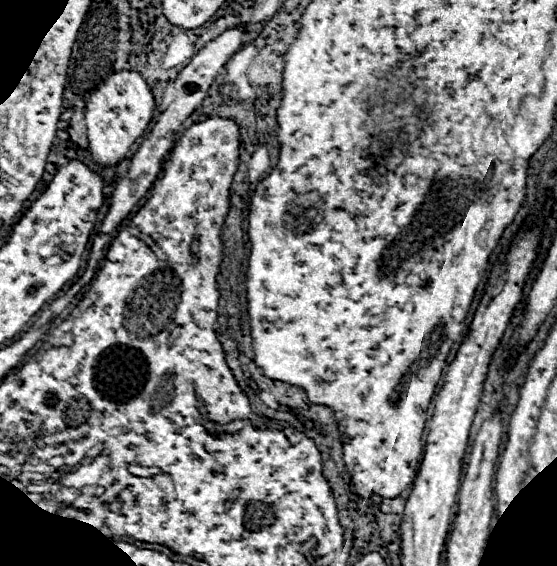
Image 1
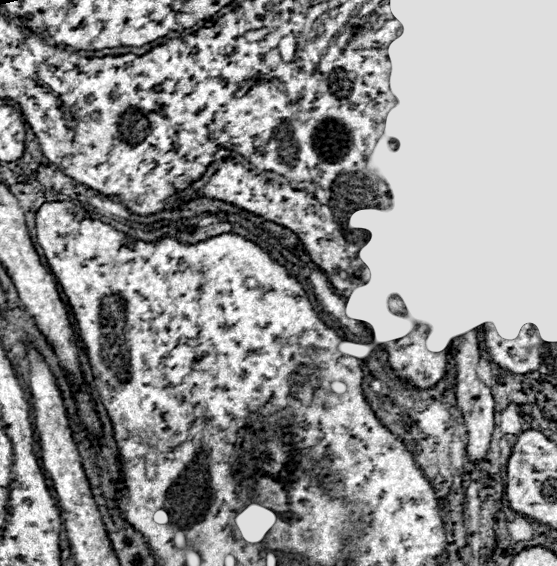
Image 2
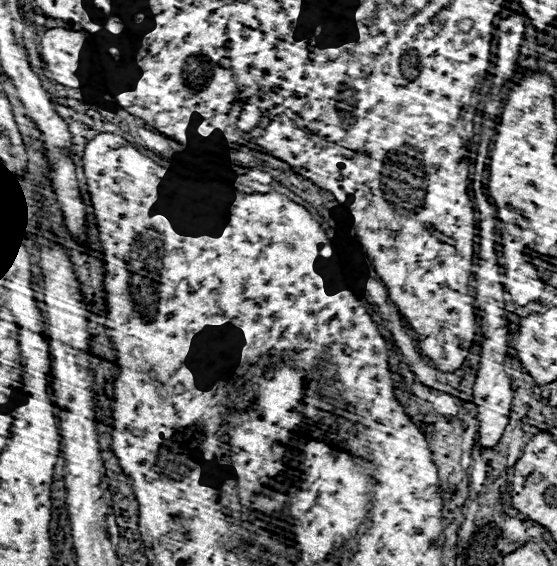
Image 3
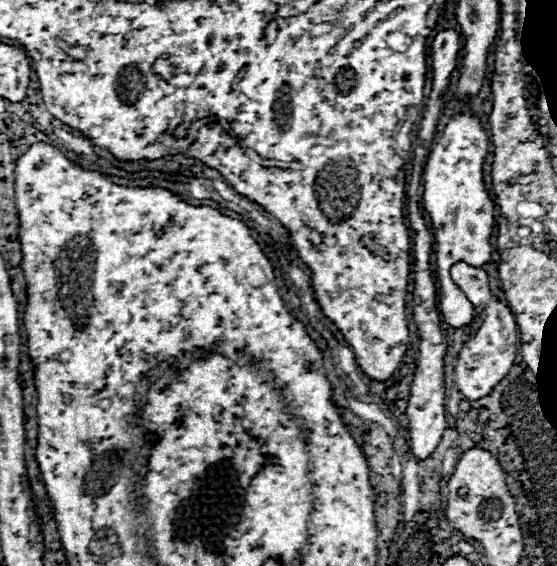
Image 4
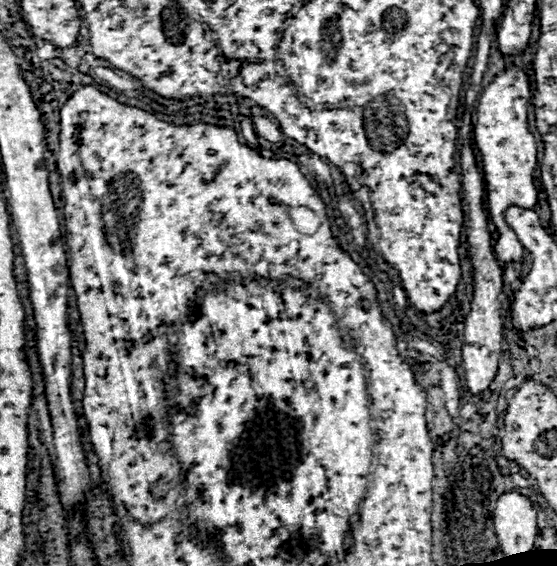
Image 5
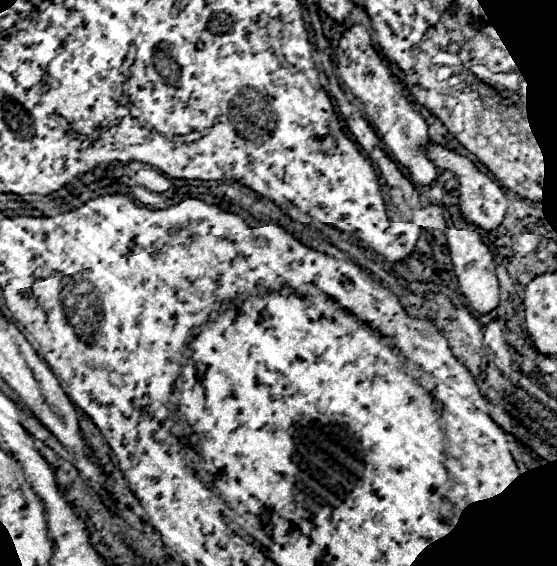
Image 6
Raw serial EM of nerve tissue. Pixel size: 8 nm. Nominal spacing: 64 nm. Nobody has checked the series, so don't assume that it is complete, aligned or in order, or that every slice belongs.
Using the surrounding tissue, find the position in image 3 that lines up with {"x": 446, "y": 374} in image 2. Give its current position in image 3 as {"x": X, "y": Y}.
{"x": 465, "y": 369}

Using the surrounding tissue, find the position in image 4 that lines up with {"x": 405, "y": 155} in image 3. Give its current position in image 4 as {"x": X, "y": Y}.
{"x": 338, "y": 171}

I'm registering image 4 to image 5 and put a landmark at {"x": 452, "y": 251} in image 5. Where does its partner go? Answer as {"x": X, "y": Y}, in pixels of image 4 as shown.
{"x": 402, "y": 311}

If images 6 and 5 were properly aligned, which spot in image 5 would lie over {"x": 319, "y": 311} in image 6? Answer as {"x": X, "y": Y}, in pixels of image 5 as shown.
{"x": 328, "y": 311}

